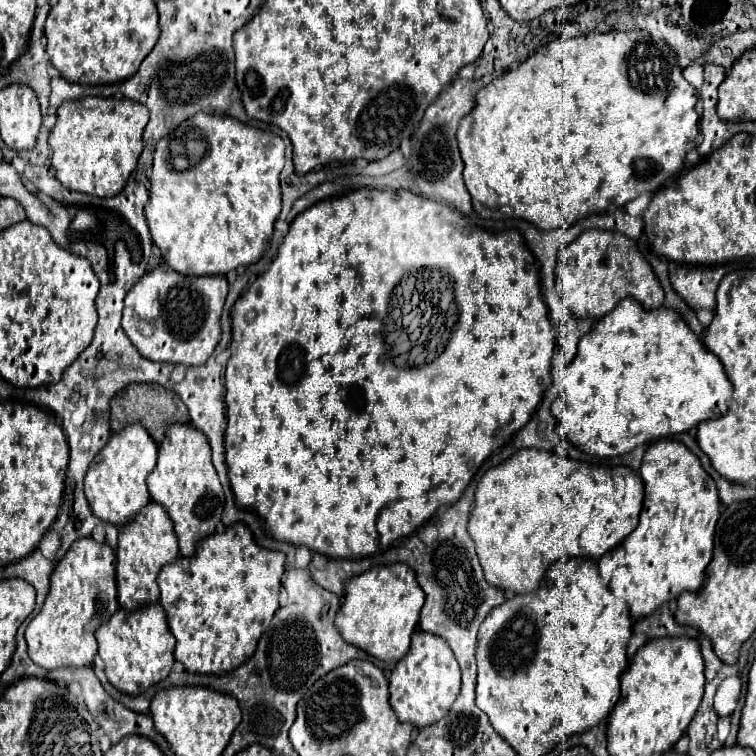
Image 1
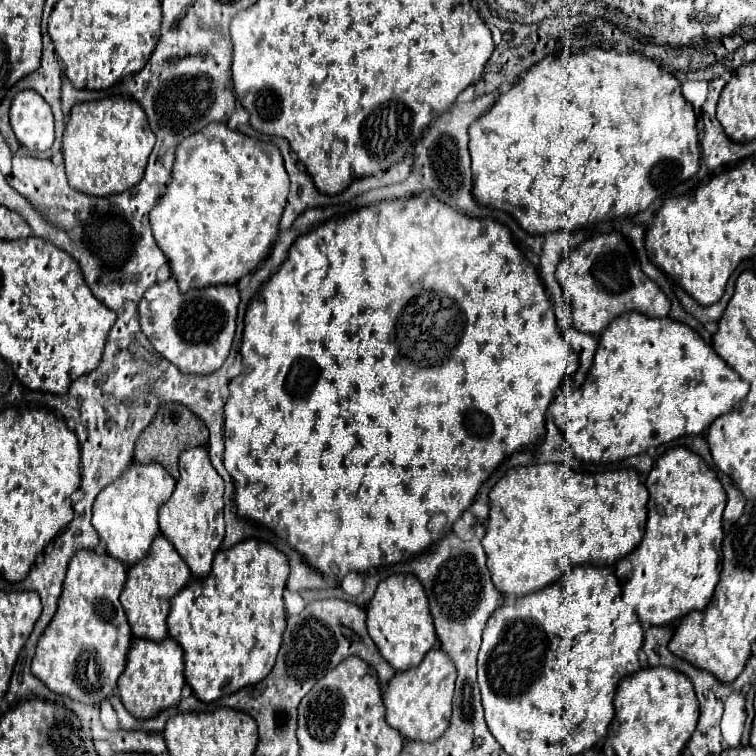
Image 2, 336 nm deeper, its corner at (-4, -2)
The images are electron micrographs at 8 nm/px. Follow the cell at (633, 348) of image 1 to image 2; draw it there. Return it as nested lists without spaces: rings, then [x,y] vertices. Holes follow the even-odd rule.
[[[624,312],[608,324],[600,336],[592,372],[588,372],[588,380],[580,390],[573,390],[570,377],[564,379],[560,388],[565,396],[552,402],[550,412],[564,430],[574,456],[584,462],[614,462],[680,436],[700,434],[714,418],[734,410],[748,394],[748,382],[728,368],[692,328],[672,318],[650,318],[640,312]]]

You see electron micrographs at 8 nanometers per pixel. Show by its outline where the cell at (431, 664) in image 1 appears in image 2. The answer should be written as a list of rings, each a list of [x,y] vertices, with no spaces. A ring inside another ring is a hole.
[[[432,648],[424,656],[422,664],[406,672],[396,672],[396,676],[390,680],[388,690],[382,696],[386,708],[386,722],[408,740],[420,740],[420,742],[438,740],[450,722],[454,682],[456,682],[456,666],[452,658],[440,648]]]

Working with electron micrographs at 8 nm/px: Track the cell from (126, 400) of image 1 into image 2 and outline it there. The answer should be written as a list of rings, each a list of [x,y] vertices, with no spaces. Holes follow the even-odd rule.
[[[168,402],[168,404],[162,404],[158,408],[150,426],[138,436],[136,448],[134,448],[134,460],[140,464],[158,462],[174,478],[178,478],[178,456],[180,456],[180,452],[184,448],[190,448],[190,446],[206,446],[206,442],[208,442],[208,428],[204,426],[204,422],[194,412],[190,412],[186,406],[176,404],[176,402]]]

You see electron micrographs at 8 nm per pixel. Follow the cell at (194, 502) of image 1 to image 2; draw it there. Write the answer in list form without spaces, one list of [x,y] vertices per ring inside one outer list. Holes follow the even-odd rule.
[[[204,446],[184,450],[180,454],[178,468],[180,478],[176,480],[176,488],[170,500],[164,502],[158,510],[160,530],[184,558],[192,574],[200,578],[208,576],[214,554],[220,548],[220,542],[224,540],[224,502],[222,502],[224,482],[214,472],[208,450]]]

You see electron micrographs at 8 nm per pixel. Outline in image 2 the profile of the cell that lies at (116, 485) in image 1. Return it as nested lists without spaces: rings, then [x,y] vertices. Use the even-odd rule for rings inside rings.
[[[132,462],[120,478],[108,484],[94,502],[94,518],[92,524],[100,538],[106,542],[106,550],[110,556],[126,562],[136,564],[144,552],[150,548],[152,538],[158,534],[158,508],[170,498],[174,490],[174,478],[166,472],[164,466],[156,462],[140,464]]]

